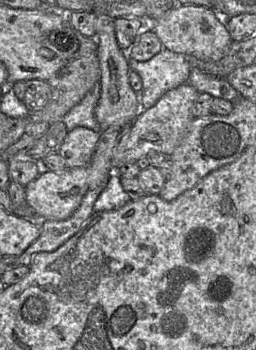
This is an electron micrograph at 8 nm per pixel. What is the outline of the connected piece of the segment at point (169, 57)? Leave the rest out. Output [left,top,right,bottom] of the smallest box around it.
[129,48,194,110]

